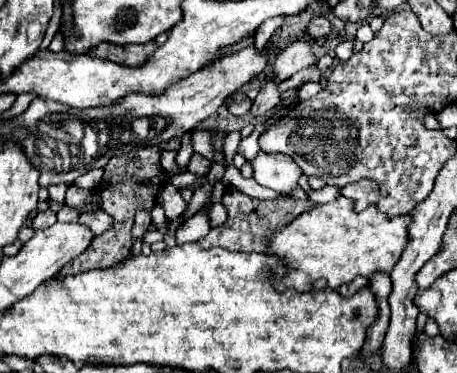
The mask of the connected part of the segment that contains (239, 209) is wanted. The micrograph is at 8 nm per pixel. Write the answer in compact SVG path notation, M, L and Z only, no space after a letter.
M226 186L222 204L228 210L228 220L226 220L226 224L212 228L204 238L198 240L198 244L202 248L220 246L220 248L234 250L234 252L268 252L270 238L278 228L288 226L294 218L298 218L300 214L304 214L316 206L312 200L296 200L292 196L280 196L276 200L258 200L258 198L242 194L234 186Z

